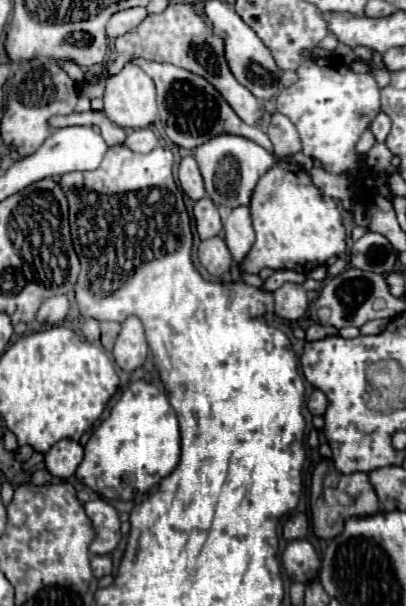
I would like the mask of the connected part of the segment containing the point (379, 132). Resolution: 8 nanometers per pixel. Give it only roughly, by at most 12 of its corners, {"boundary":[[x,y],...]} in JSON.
{"boundary":[[384,112],[374,118],[372,132],[384,142],[390,132],[390,118]]}

